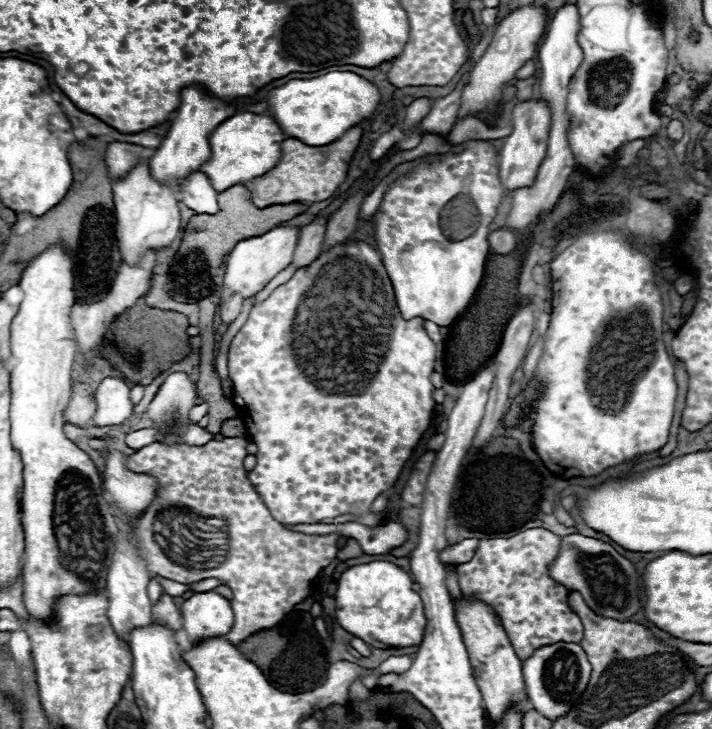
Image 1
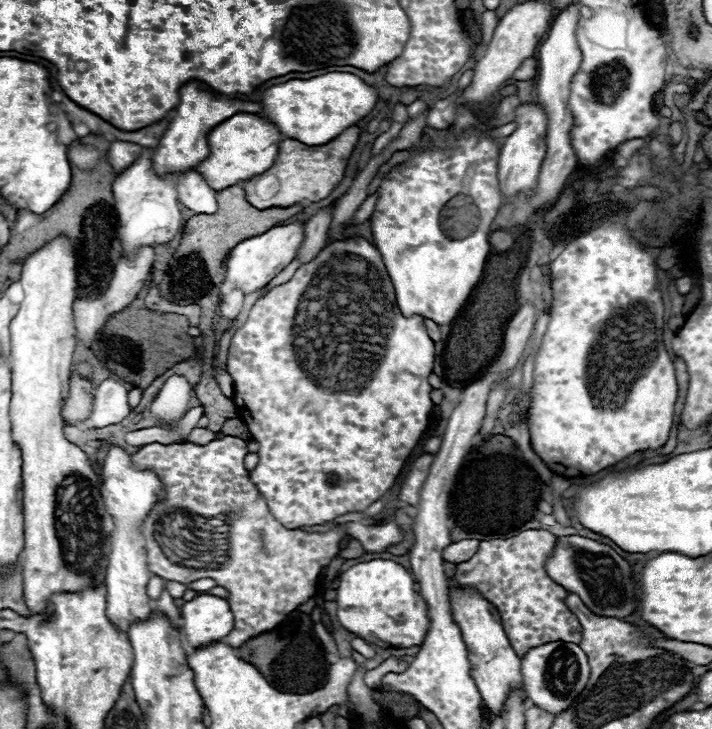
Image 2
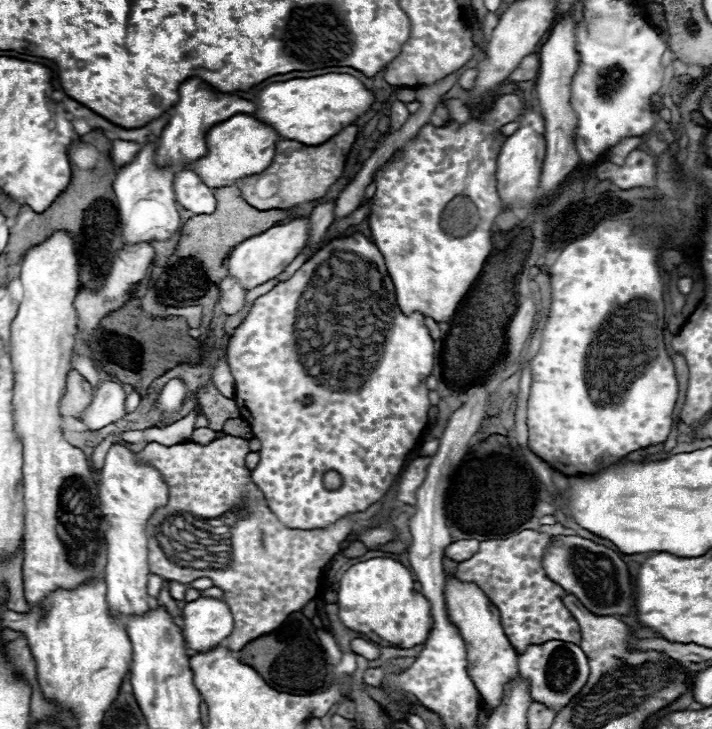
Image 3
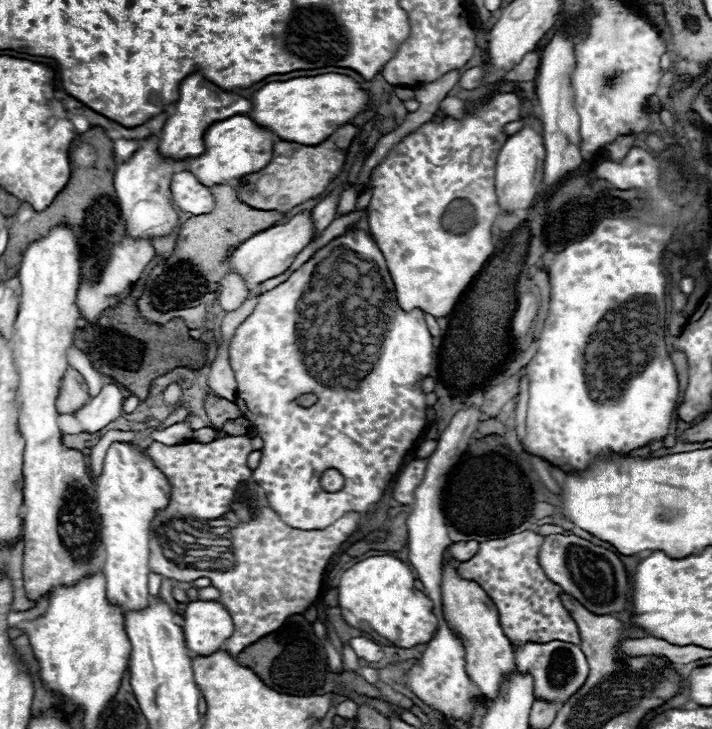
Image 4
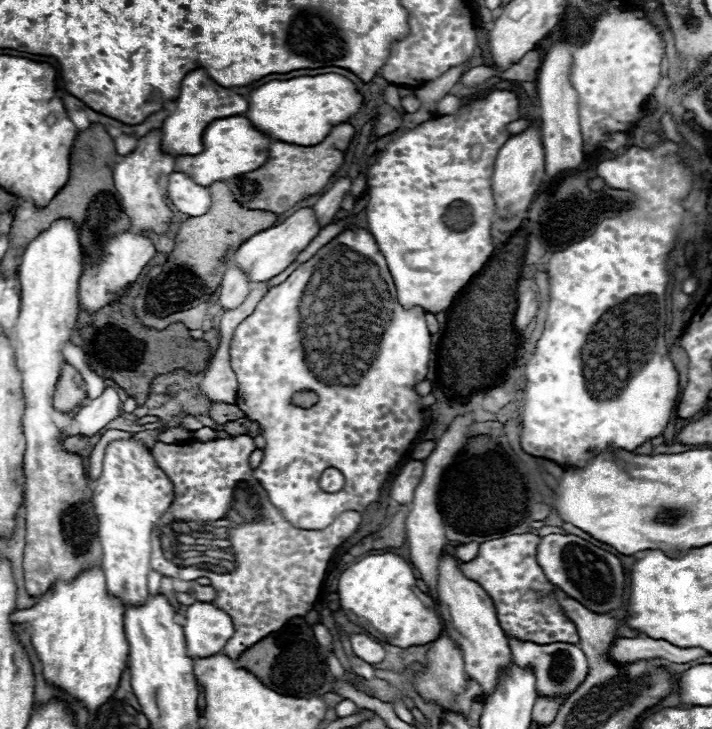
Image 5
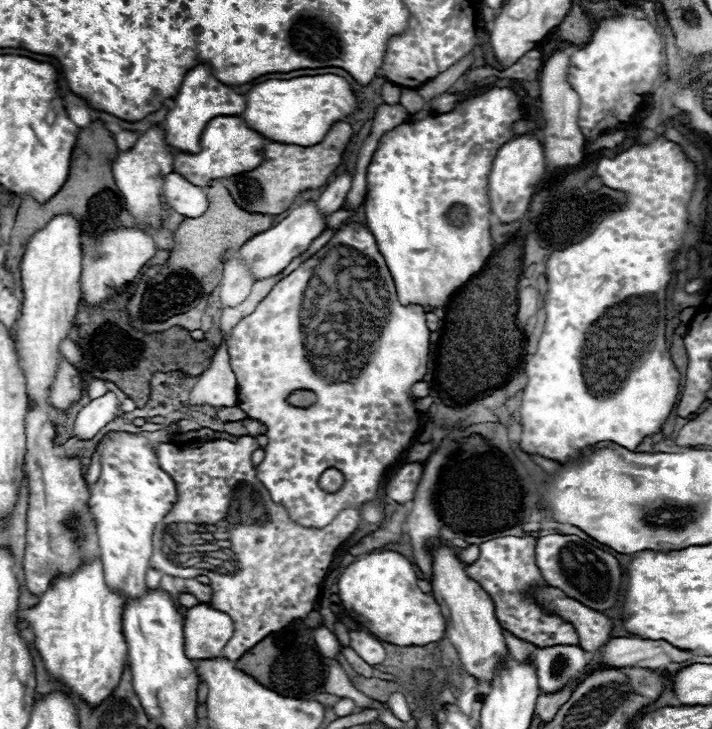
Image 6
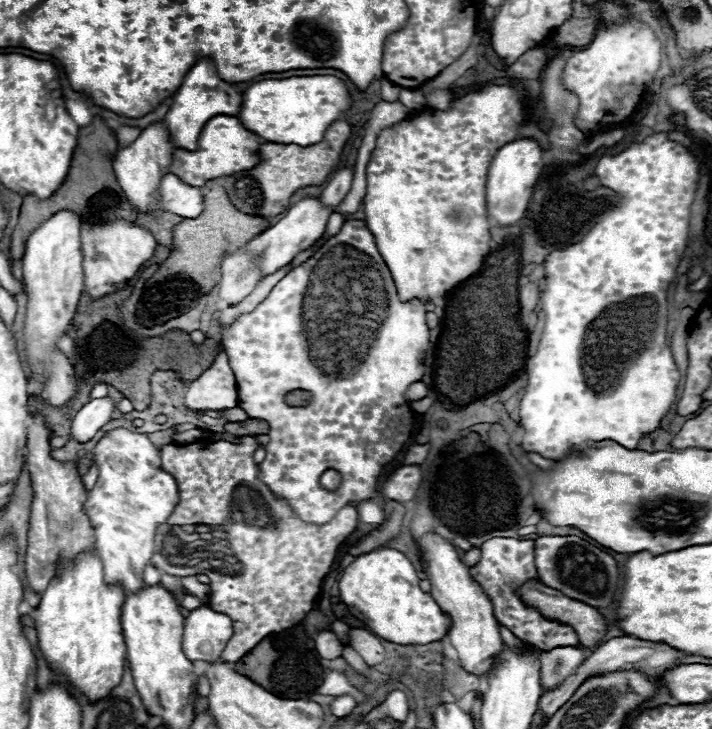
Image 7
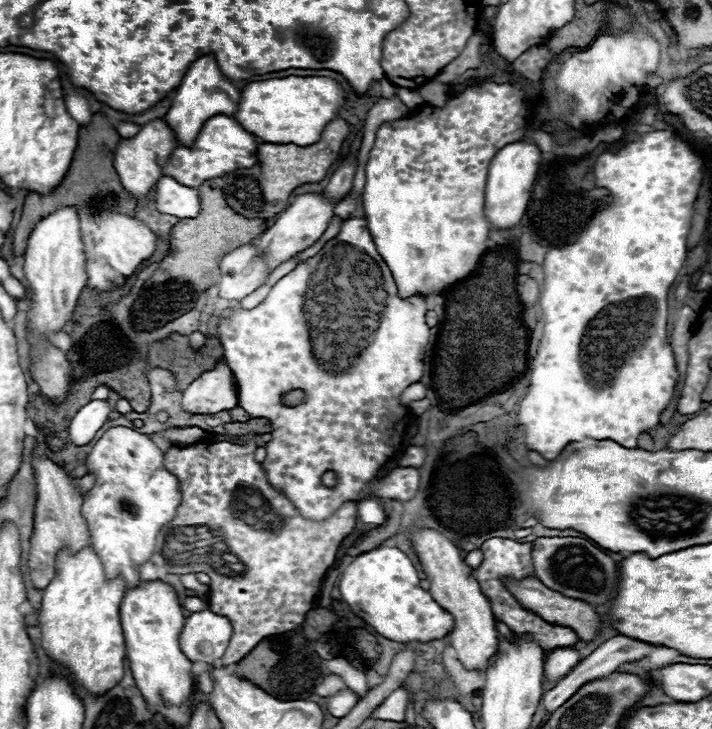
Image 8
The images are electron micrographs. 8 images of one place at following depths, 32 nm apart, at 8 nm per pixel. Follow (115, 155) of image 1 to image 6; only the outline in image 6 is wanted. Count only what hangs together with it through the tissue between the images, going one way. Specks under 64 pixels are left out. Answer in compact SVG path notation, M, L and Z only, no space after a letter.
M122 130L116 134L116 146L118 150L124 150L124 146L132 146L132 142L136 142L140 134L138 132L132 132L132 130Z

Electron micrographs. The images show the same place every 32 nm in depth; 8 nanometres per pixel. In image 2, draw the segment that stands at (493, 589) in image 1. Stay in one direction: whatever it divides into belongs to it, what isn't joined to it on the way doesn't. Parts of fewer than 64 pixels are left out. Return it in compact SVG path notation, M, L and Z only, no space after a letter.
M524 530L506 540L482 540L478 552L456 566L454 578L462 586L474 586L496 606L506 636L518 656L524 656L532 646L542 646L544 642L562 640L580 644L582 640L582 626L564 604L568 592L552 582L544 570L544 562L548 554L552 554L554 544L556 536L546 530Z

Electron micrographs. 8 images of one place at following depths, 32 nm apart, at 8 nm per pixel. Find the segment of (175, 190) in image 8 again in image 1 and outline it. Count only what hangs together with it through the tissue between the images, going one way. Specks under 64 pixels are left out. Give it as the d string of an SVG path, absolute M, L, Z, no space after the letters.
M202 172L190 174L178 190L180 202L184 202L190 210L194 210L198 214L216 214L218 212L216 194L218 192L212 188L206 174L202 174Z

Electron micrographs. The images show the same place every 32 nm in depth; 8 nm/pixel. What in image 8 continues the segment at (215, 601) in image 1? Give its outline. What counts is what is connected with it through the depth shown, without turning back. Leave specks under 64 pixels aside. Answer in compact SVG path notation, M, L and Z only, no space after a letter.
M210 610L192 612L180 634L180 648L192 662L214 664L228 648L232 624Z

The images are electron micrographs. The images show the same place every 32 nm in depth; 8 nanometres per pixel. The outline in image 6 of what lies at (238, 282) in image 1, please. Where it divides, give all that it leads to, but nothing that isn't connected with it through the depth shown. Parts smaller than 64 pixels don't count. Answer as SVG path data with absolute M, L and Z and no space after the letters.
M306 200L300 206L292 208L288 212L288 216L284 220L280 220L276 226L264 230L262 234L256 234L254 238L250 238L240 250L240 258L244 258L248 262L248 266L252 266L252 272L256 274L258 280L264 280L268 276L274 276L278 272L282 272L298 254L302 254L304 250L308 250L308 246L312 244L312 240L316 240L326 228L326 216L318 210L316 202Z

